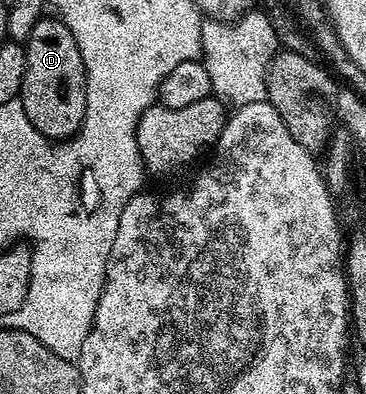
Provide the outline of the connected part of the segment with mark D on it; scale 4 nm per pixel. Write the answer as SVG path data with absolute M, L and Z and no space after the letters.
M41 19L24 42L26 66L20 100L32 127L57 142L78 132L86 118L86 64L72 31L60 19Z

